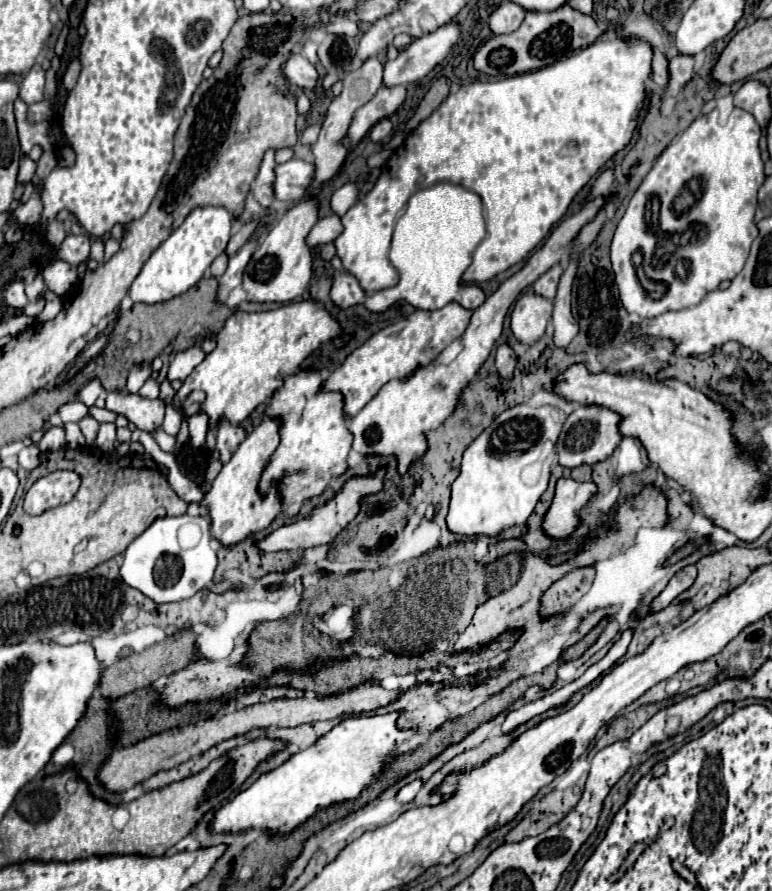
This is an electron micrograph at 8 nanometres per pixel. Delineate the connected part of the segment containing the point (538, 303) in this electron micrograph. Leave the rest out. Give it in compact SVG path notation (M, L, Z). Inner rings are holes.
M534 291L524 293L512 311L512 333L524 345L536 343L544 331L546 323L552 315L552 301L540 297Z

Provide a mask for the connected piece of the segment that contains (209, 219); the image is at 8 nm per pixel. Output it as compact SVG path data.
M198 207L194 209L186 221L172 231L172 235L150 255L150 259L144 263L142 271L134 279L128 295L134 303L158 303L168 301L184 291L188 291L192 285L196 285L212 261L224 253L230 239L230 213L222 207Z

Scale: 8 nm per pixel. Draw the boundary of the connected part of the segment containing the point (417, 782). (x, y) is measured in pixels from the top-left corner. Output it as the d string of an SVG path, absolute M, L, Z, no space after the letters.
M414 779L414 781L406 783L404 787L400 787L394 799L396 799L398 803L410 803L410 801L416 797L416 793L420 791L420 787L422 787L422 779Z

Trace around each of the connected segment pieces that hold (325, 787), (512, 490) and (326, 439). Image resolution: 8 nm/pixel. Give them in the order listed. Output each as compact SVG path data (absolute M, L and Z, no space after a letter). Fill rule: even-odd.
M398 713L344 719L318 743L292 755L278 769L262 775L254 785L216 811L210 829L216 833L238 833L268 827L270 833L288 833L320 809L358 797L360 791L372 783L374 775L384 769L390 759L388 753L414 735L414 731L400 731L396 727L396 717Z
M514 405L506 411L502 411L488 429L484 429L464 451L462 457L462 469L458 479L452 483L452 499L450 499L450 511L446 517L448 529L452 533L476 537L476 535L488 535L496 537L502 531L506 531L512 525L524 523L542 493L548 487L548 477L550 477L550 465L556 459L556 439L560 435L560 429L566 421L566 415L552 407L530 407L530 405Z
M302 371L284 377L284 385L272 395L266 407L266 415L282 417L284 423L280 427L280 445L262 473L260 491L266 493L270 481L282 477L280 495L284 505L288 505L288 515L296 515L304 499L320 495L328 481L336 475L342 475L348 467L346 457L352 445L352 435L346 429L342 397L340 393L320 393L320 385L320 373Z

